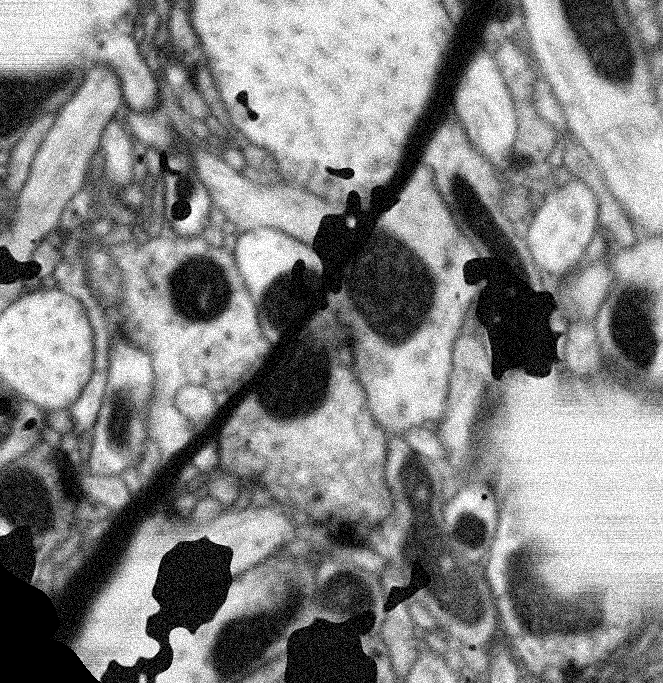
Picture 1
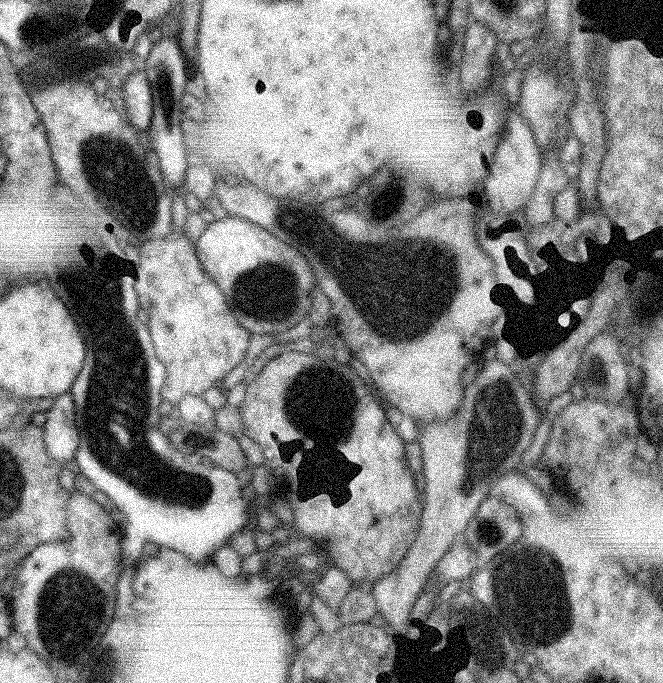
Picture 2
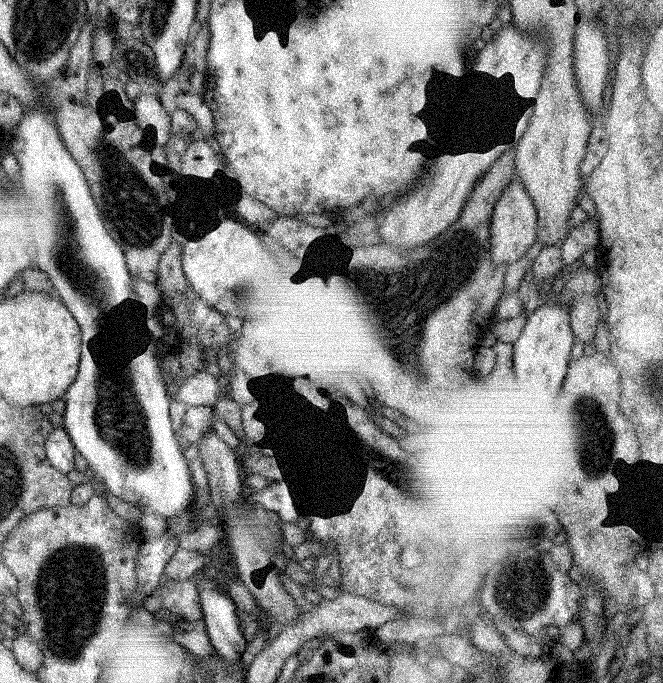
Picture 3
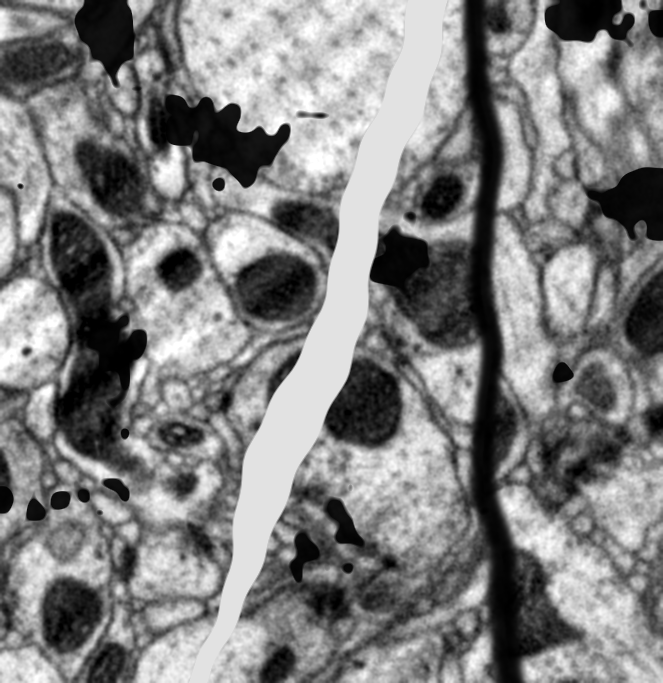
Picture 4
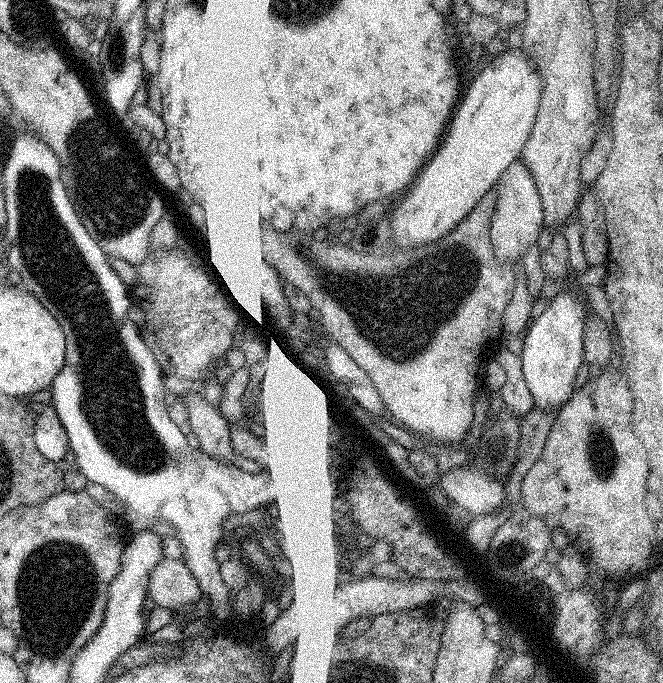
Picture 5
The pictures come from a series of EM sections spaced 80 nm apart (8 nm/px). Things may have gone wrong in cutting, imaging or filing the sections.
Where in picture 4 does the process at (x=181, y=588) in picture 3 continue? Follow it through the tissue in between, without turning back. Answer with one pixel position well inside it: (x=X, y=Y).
(x=165, y=565)

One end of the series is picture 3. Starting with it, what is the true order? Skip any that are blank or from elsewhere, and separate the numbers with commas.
3, 5, 2, 4, 1

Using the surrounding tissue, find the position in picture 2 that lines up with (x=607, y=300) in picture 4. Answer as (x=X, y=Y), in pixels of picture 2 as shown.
(x=602, y=292)

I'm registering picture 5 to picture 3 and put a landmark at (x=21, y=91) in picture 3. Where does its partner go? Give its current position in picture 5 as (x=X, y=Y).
(x=15, y=79)

